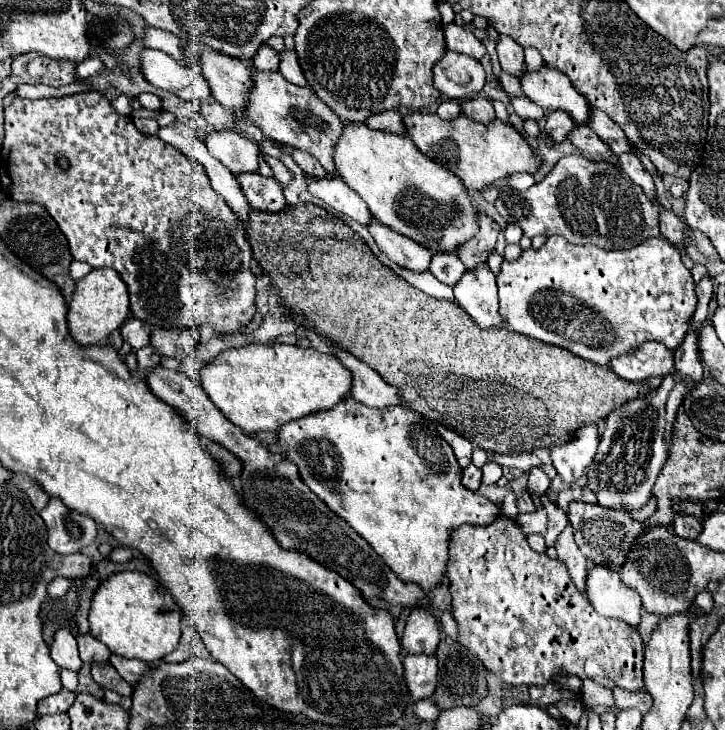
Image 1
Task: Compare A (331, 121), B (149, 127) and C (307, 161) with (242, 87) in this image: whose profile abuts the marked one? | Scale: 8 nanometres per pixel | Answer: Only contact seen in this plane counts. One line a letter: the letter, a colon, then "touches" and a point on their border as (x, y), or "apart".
A: touches (250, 91)
B: apart
C: apart

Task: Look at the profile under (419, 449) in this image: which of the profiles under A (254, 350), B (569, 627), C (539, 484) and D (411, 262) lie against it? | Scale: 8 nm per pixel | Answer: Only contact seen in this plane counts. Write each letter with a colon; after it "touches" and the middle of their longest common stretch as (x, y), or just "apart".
A: touches (312, 412)
B: touches (455, 529)
C: apart
D: apart

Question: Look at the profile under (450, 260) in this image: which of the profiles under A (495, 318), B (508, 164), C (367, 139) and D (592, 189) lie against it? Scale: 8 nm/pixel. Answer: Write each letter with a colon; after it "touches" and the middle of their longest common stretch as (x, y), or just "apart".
A: touches (459, 279)
B: apart
C: touches (446, 252)
D: apart

